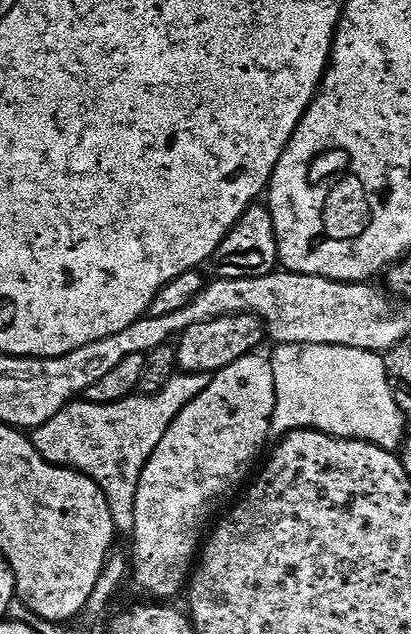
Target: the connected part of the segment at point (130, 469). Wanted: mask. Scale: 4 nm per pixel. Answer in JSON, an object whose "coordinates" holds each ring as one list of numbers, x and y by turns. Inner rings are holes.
{"coordinates":[[178,373,163,390,156,393,134,393,128,399,111,403,90,403,88,401,74,401,65,407,47,425,36,428,35,442,37,452,43,456,48,463,55,463,58,467,71,467,81,472,87,478,95,480,101,487,101,491,109,499,109,508,113,514,113,525,118,532,132,532,137,526,137,514,135,513,135,497,139,489,139,481,151,453,163,441,163,433,179,417,179,413,203,389,207,389,209,375,191,375]]}

